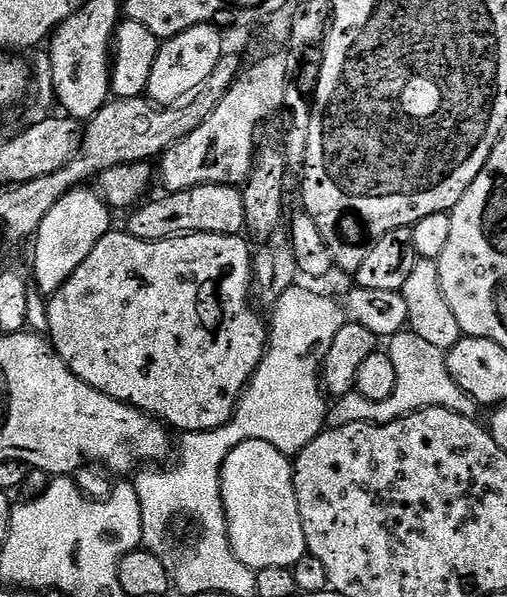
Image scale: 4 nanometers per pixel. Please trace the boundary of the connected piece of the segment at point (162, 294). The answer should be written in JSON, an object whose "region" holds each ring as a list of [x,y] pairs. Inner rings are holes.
{"region":[[[112,229],[94,245],[90,255],[82,261],[82,265],[78,265],[73,275],[47,300],[47,338],[62,357],[64,364],[79,379],[86,381],[86,385],[126,405],[137,407],[139,411],[145,411],[147,415],[159,419],[169,428],[177,427],[180,433],[191,433],[193,431],[213,431],[219,427],[225,427],[232,420],[232,414],[236,411],[236,403],[244,394],[244,388],[251,383],[252,375],[258,369],[264,356],[264,349],[268,346],[268,327],[265,320],[264,323],[260,320],[259,313],[261,312],[250,302],[253,252],[250,247],[248,251],[247,241],[249,242],[247,238],[240,235],[193,234],[174,235],[170,239],[159,239],[158,241],[142,241],[128,234],[127,230]]]}

